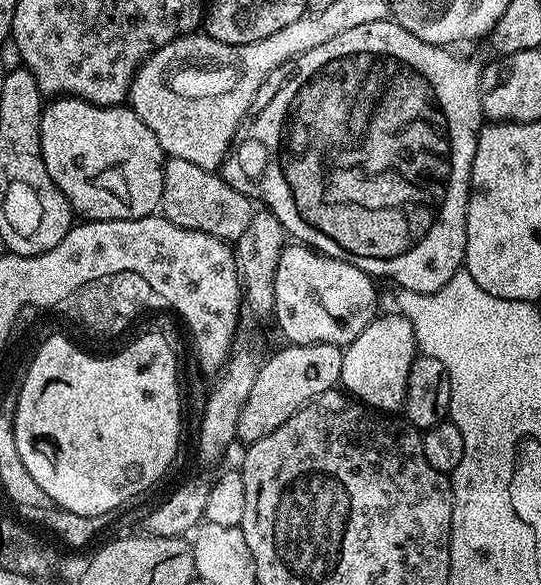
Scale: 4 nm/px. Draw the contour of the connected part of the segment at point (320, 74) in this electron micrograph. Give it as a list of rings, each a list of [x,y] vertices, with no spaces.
[[[394,20],[361,24],[361,28],[349,28],[349,32],[341,32],[341,36],[333,36],[333,40],[328,40],[327,43],[321,44],[318,48],[313,48],[309,52],[300,54],[298,58],[294,59],[293,67],[295,66],[295,71],[288,78],[279,79],[279,76],[272,77],[266,87],[260,90],[259,95],[255,97],[254,113],[241,123],[239,131],[235,133],[235,139],[231,142],[231,148],[227,152],[227,159],[223,161],[221,167],[222,178],[230,186],[237,188],[237,192],[246,194],[255,200],[260,198],[263,201],[261,202],[262,205],[270,210],[271,214],[280,221],[283,229],[296,243],[309,246],[311,249],[317,250],[330,258],[353,264],[357,268],[364,270],[366,274],[371,275],[372,279],[388,278],[389,281],[396,282],[396,287],[404,290],[412,290],[422,294],[435,294],[441,288],[445,288],[445,284],[449,284],[449,280],[454,274],[460,273],[467,256],[467,196],[471,193],[471,165],[473,164],[475,149],[479,143],[479,131],[485,122],[481,100],[479,99],[481,66],[478,66],[475,62],[470,62],[467,58],[458,58],[455,53],[454,49],[445,46],[434,46],[417,36],[413,36],[413,32],[401,28]]]

